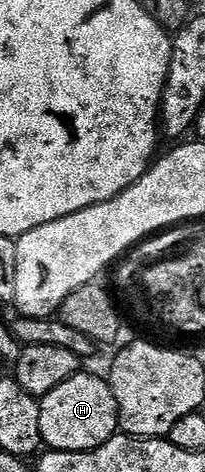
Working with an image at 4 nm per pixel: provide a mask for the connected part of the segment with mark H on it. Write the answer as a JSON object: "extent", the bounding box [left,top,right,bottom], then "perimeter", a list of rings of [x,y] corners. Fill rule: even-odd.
{"extent":[39,372,119,452],"perimeter":[[[80,372],[53,388],[39,403],[41,436],[47,450],[85,452],[105,444],[119,430],[119,409],[106,377]]]}

